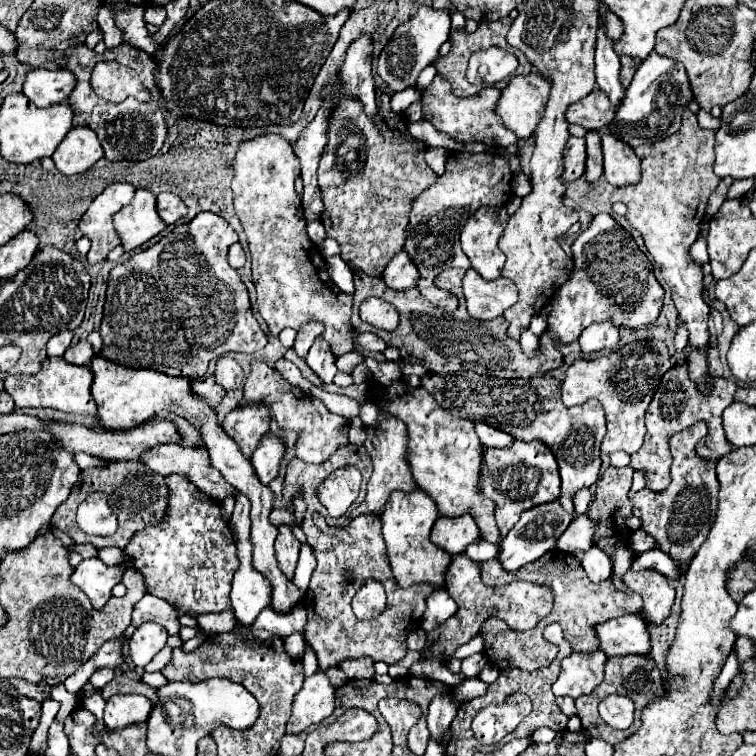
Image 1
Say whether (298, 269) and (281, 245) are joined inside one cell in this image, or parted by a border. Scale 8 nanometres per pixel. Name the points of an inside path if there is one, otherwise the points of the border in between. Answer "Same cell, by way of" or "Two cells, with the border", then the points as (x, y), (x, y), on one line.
Same cell, by way of (300, 264)

